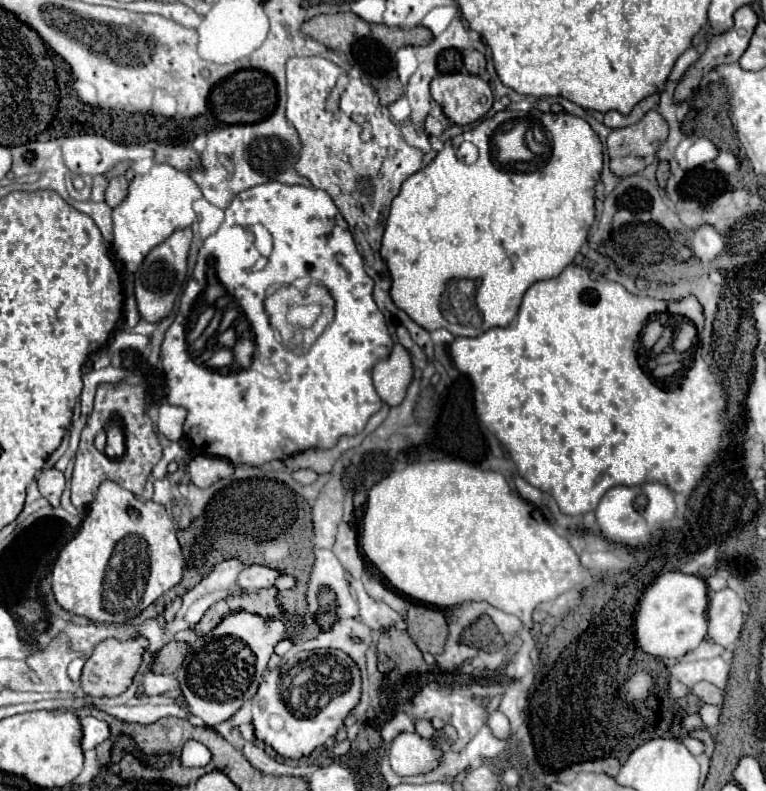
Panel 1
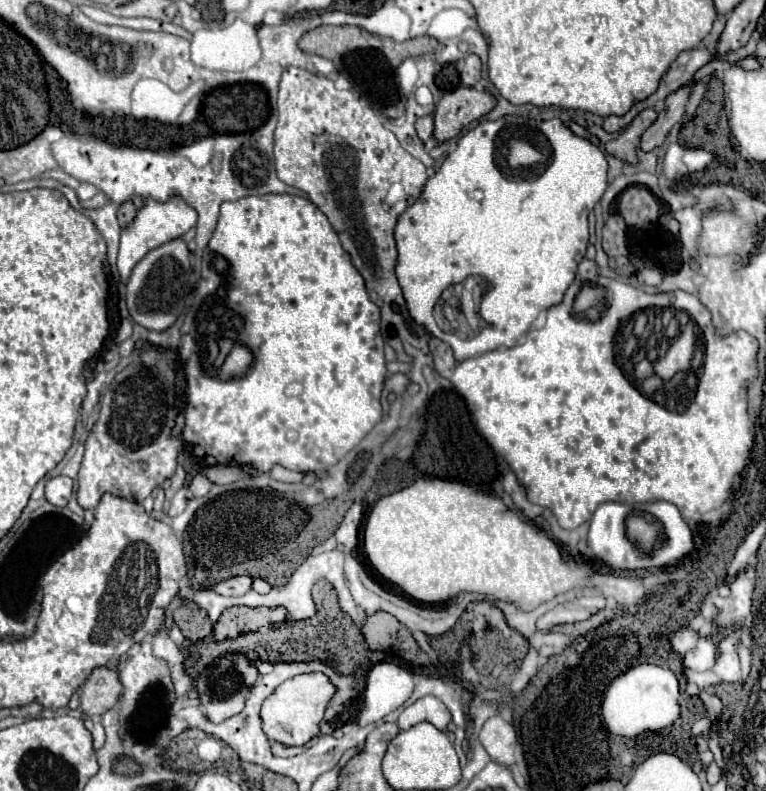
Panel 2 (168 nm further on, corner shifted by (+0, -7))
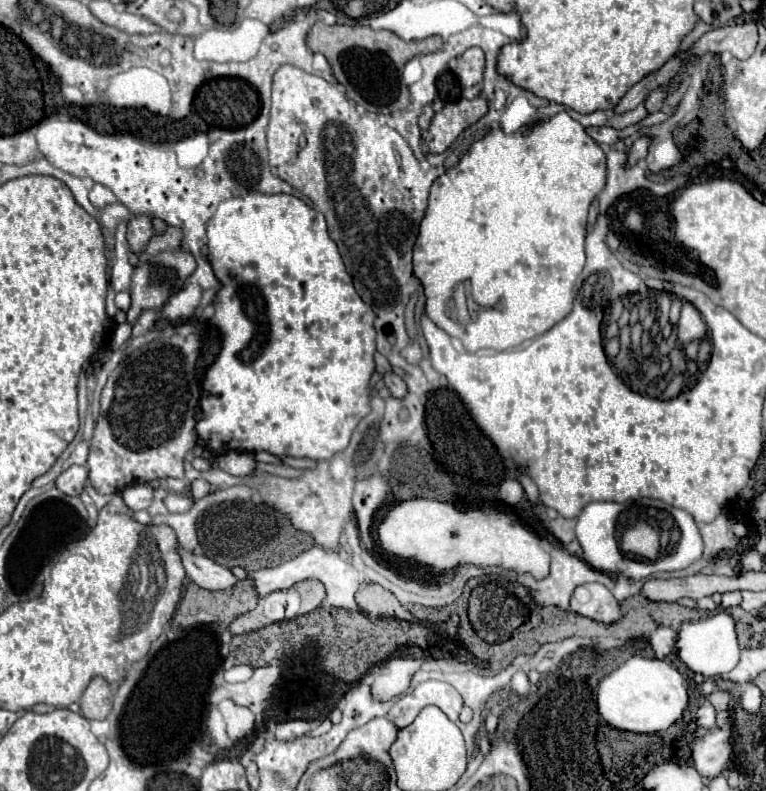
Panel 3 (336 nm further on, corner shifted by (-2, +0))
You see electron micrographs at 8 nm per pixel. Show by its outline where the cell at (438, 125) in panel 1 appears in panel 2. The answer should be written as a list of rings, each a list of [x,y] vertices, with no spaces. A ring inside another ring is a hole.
[[[433,115],[421,117],[421,119],[415,123],[415,127],[417,127],[419,139],[421,139],[421,141],[427,141],[427,139],[433,135],[433,129],[435,129],[435,125],[433,125]]]

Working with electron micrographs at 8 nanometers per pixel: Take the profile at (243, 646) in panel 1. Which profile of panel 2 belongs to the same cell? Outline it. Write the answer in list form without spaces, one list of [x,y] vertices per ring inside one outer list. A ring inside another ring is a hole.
[[[225,653],[221,657],[217,657],[213,661],[213,665],[207,665],[201,675],[195,677],[195,689],[199,693],[201,705],[205,709],[205,717],[211,723],[223,723],[225,719],[237,715],[243,711],[247,695],[253,687],[253,683],[257,681],[259,671],[255,667],[253,661],[249,661],[249,657],[245,657],[243,653]]]

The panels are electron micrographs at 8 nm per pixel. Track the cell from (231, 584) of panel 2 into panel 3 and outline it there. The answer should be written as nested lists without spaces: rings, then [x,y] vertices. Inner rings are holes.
[[[181,544],[177,546],[177,552],[185,566],[187,578],[197,586],[207,590],[227,590],[237,584],[237,578],[221,564],[215,564],[215,560],[209,560],[203,554],[193,554],[185,550]]]

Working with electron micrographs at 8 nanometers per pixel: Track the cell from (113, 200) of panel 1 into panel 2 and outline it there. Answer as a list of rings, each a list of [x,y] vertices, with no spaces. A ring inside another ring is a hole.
[[[123,203],[123,205],[117,209],[117,219],[119,219],[121,227],[125,227],[125,225],[129,225],[129,223],[133,221],[135,211],[137,211],[137,209],[135,209],[133,203]]]

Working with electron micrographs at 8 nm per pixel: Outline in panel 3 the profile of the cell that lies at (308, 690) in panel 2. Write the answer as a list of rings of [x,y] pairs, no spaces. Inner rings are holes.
[[[291,720],[291,722],[281,722],[273,726],[273,734],[281,742],[291,742],[309,732],[309,722],[305,720]]]

